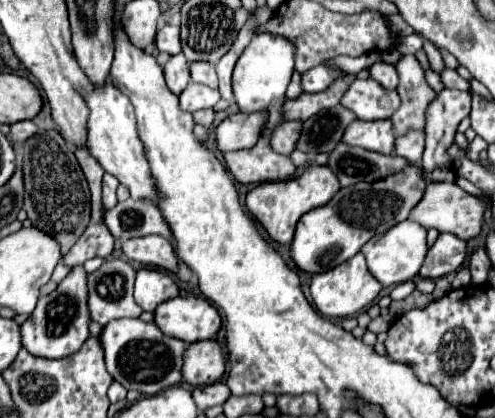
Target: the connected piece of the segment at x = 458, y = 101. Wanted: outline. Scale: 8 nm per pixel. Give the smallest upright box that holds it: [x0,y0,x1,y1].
[423,88,471,170]

